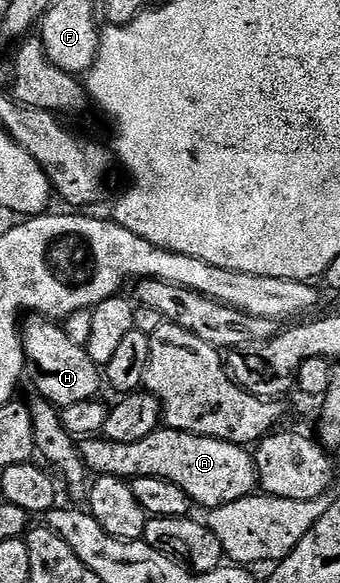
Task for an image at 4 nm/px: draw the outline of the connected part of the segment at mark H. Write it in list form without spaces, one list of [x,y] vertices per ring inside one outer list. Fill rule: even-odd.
[[[34,313],[28,314],[26,318],[22,320],[21,323],[21,334],[23,337],[23,355],[27,359],[27,367],[30,370],[35,370],[35,387],[40,396],[42,398],[48,399],[56,409],[62,409],[68,407],[69,405],[77,405],[77,401],[89,401],[90,399],[96,398],[100,393],[99,390],[104,389],[105,387],[105,379],[104,376],[101,374],[101,367],[100,364],[95,363],[92,361],[91,356],[87,353],[86,347],[79,347],[75,342],[71,340],[70,337],[67,336],[66,330],[58,322],[52,321],[44,316],[36,315]]]

